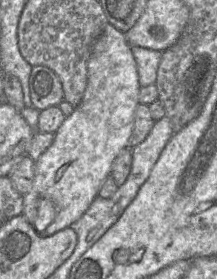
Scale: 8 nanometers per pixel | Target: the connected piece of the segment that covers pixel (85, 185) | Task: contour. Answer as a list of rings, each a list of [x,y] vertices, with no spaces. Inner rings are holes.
[[[108,23],[92,47],[88,60],[88,83],[82,100],[55,132],[53,143],[35,161],[33,186],[28,193],[23,195],[22,214],[33,224],[40,235],[51,236],[70,227],[81,218],[98,196],[103,182],[111,175],[113,161],[122,149],[129,146],[140,89],[137,65],[131,45],[128,43],[125,33]],[[37,208],[46,213],[44,218],[39,217],[37,220]]]

